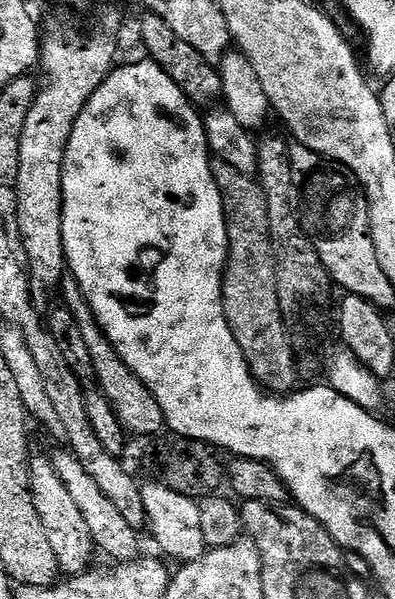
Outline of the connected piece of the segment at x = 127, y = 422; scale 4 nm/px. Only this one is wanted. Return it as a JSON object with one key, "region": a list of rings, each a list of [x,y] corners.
{"region":[[[67,274],[61,279],[59,296],[65,299],[62,300],[64,307],[69,308],[71,314],[75,314],[75,322],[79,322],[79,330],[83,334],[84,341],[87,342],[87,351],[91,354],[91,366],[96,387],[111,402],[111,406],[126,433],[133,435],[134,432],[137,436],[156,437],[166,427],[166,422],[159,402],[155,402],[155,394],[151,394],[151,390],[147,390],[147,386],[132,372],[127,366],[127,362],[123,362],[123,358],[119,358],[115,346],[99,326],[79,282],[71,274]]]}

